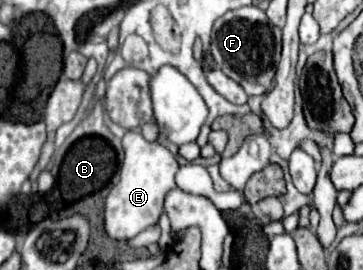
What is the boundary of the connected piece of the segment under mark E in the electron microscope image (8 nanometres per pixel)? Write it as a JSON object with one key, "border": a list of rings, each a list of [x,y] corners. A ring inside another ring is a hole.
{"border":[[[126,132],[126,136],[122,138],[122,146],[126,158],[120,170],[120,182],[106,196],[104,208],[104,226],[108,236],[114,240],[130,240],[144,228],[154,226],[158,222],[160,214],[164,212],[164,194],[176,188],[174,176],[180,168],[168,148],[160,146],[158,142],[144,140],[140,132]]]}

